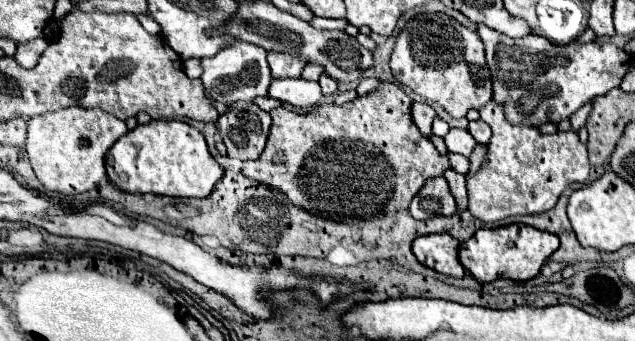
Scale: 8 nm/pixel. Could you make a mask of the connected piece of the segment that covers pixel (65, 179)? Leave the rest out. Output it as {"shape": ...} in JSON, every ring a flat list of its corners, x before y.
{"shape":[[69,106,31,118,27,122,25,148,37,178,47,190,81,194,93,190,101,180,107,178,105,154,123,134,127,134,127,126,113,114,101,108]]}

